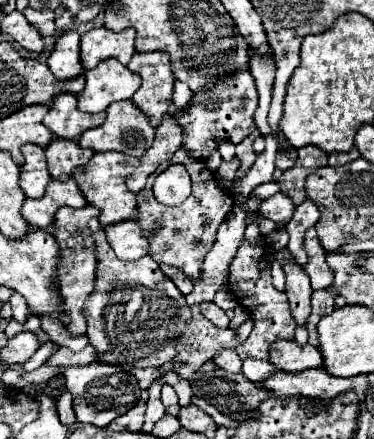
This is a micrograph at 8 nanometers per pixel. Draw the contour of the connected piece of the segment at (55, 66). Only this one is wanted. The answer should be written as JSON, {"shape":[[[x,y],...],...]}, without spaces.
{"shape":[[[74,30],[64,32],[56,40],[54,50],[46,64],[58,80],[68,80],[68,78],[80,76],[84,72],[84,68],[80,64],[80,36]]]}

